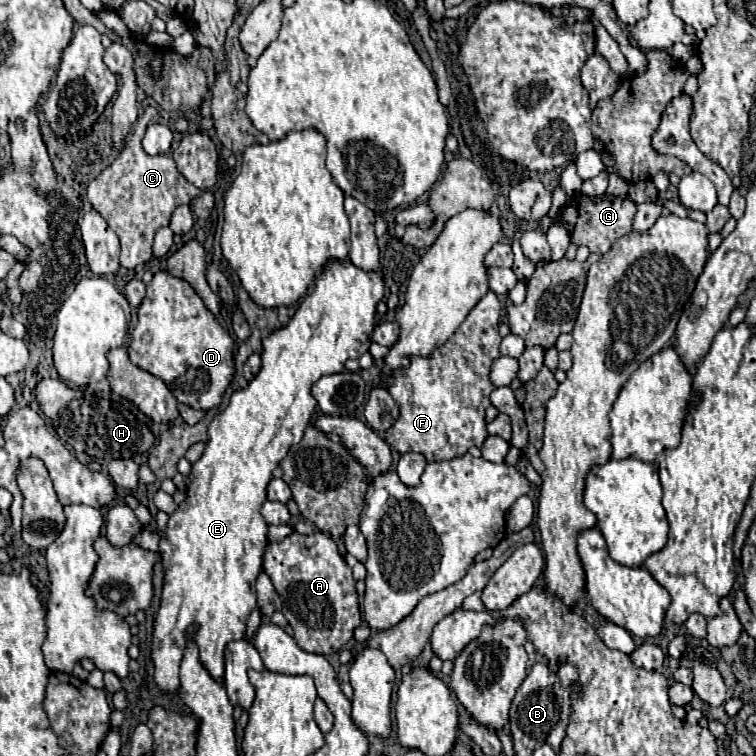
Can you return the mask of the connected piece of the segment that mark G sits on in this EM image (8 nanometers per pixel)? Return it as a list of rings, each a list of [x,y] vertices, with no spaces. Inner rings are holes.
[[[610,194],[596,198],[578,196],[574,204],[566,206],[560,212],[558,220],[566,226],[572,242],[576,242],[578,246],[586,244],[594,254],[606,254],[618,238],[626,236],[632,230],[634,214],[636,214],[636,204],[628,196],[610,196]]]

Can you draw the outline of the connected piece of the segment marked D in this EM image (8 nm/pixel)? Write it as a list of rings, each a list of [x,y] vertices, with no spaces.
[[[156,272],[152,282],[146,286],[146,296],[138,308],[138,324],[132,330],[132,342],[128,346],[128,354],[132,364],[160,378],[174,398],[182,404],[188,404],[198,410],[212,410],[222,402],[222,396],[232,382],[234,376],[234,340],[220,326],[216,316],[204,306],[202,298],[194,292],[186,280],[180,280],[168,272]]]

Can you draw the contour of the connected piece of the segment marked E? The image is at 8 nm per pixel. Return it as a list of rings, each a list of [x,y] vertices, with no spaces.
[[[332,260],[328,262],[328,266],[324,268],[324,272],[320,274],[320,278],[316,280],[314,284],[314,290],[300,302],[296,314],[290,318],[290,322],[276,330],[272,336],[268,336],[264,340],[264,352],[262,352],[262,370],[258,372],[258,376],[248,384],[248,388],[244,390],[238,390],[232,394],[230,402],[228,402],[228,408],[216,416],[208,428],[208,442],[206,442],[206,450],[202,454],[202,458],[198,462],[192,464],[192,472],[190,472],[190,486],[186,490],[186,500],[182,504],[178,504],[178,512],[174,510],[174,514],[170,516],[168,524],[166,524],[166,532],[164,532],[164,538],[160,540],[160,556],[162,556],[162,568],[164,568],[164,586],[162,586],[162,598],[160,598],[160,608],[158,608],[158,614],[156,614],[156,620],[154,620],[154,630],[152,630],[152,662],[154,662],[154,680],[156,680],[156,686],[166,692],[166,694],[174,694],[178,692],[180,688],[180,662],[182,662],[182,656],[184,656],[184,646],[188,642],[188,628],[190,626],[198,626],[198,630],[192,634],[198,650],[200,650],[200,660],[202,660],[202,666],[210,672],[210,676],[218,682],[222,682],[222,676],[224,676],[224,648],[228,642],[232,640],[242,640],[244,638],[244,630],[246,630],[246,620],[250,616],[250,612],[256,608],[256,594],[254,594],[254,582],[256,582],[256,576],[260,574],[260,568],[262,568],[262,556],[266,552],[266,546],[268,546],[268,524],[264,522],[262,514],[260,514],[260,508],[262,504],[266,502],[266,486],[272,478],[272,470],[280,464],[280,460],[286,456],[288,448],[292,444],[296,444],[306,426],[310,424],[310,418],[316,410],[316,400],[314,396],[310,394],[310,388],[314,382],[318,382],[322,376],[326,374],[338,374],[344,370],[344,362],[348,358],[354,358],[358,360],[362,354],[368,352],[370,344],[372,344],[372,332],[374,332],[374,316],[376,316],[376,304],[383,299],[385,293],[385,283],[382,282],[380,274],[378,272],[364,272],[360,268],[356,268],[354,264],[350,262],[340,262],[340,260]]]

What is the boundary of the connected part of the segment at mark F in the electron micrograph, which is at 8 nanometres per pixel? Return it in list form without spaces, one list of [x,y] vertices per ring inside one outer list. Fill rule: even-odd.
[[[488,292],[466,316],[460,328],[448,338],[446,344],[436,348],[430,356],[410,356],[410,364],[406,368],[396,368],[394,372],[380,378],[382,386],[392,394],[400,408],[398,420],[384,432],[384,440],[400,454],[420,452],[428,462],[434,460],[450,460],[454,456],[462,456],[472,446],[482,446],[486,440],[486,420],[484,412],[490,406],[490,392],[494,384],[490,382],[490,364],[500,356],[502,336],[498,334],[502,304],[496,294]]]

